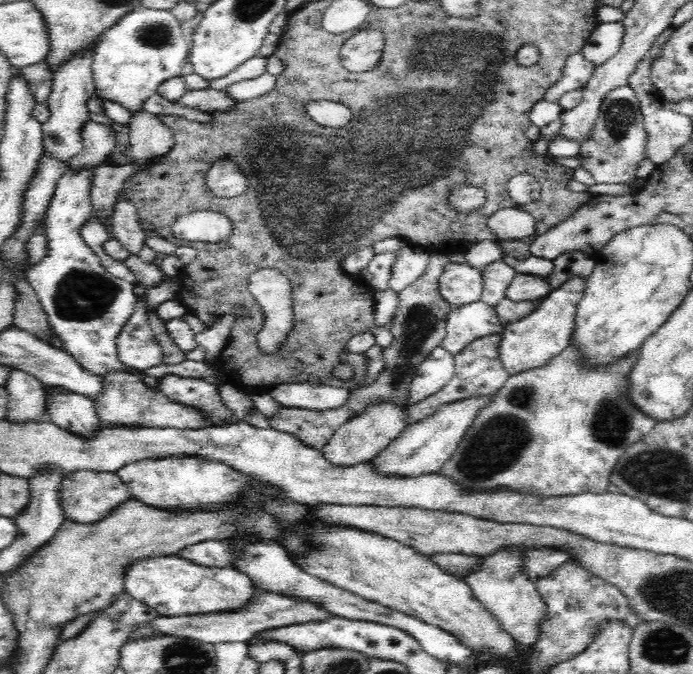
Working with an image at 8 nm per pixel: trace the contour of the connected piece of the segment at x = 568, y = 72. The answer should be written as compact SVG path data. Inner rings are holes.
M581 53L572 54L566 61L562 79L546 91L544 100L559 104L560 96L564 96L566 92L583 90L596 68L597 66L586 60Z

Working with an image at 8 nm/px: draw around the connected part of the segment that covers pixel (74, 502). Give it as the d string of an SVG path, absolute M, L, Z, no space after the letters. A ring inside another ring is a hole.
M76 470L64 476L60 486L60 505L67 519L80 525L100 523L108 518L112 509L124 505L131 498L130 490L116 472L98 472L94 470Z

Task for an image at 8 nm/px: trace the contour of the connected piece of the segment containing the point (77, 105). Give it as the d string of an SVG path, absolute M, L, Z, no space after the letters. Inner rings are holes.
M96 46L78 54L72 61L60 67L53 78L52 90L49 95L49 119L42 123L41 144L45 154L57 158L68 165L76 154L84 150L82 143L82 127L86 122L91 122L91 111L88 102L95 95L96 85L93 82L92 64Z

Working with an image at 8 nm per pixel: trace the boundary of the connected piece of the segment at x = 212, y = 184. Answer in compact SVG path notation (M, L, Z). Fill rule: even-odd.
M220 159L212 164L204 180L208 189L220 198L240 196L248 186L240 165L230 159Z

